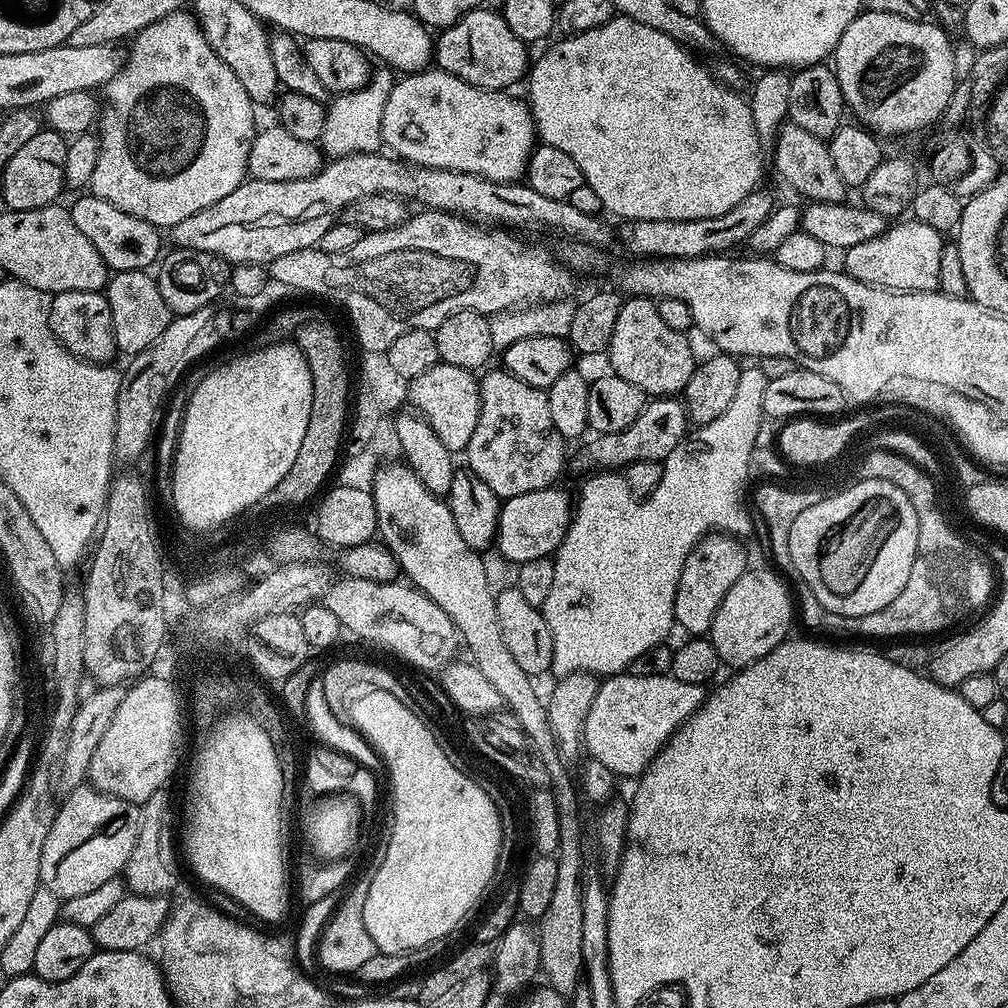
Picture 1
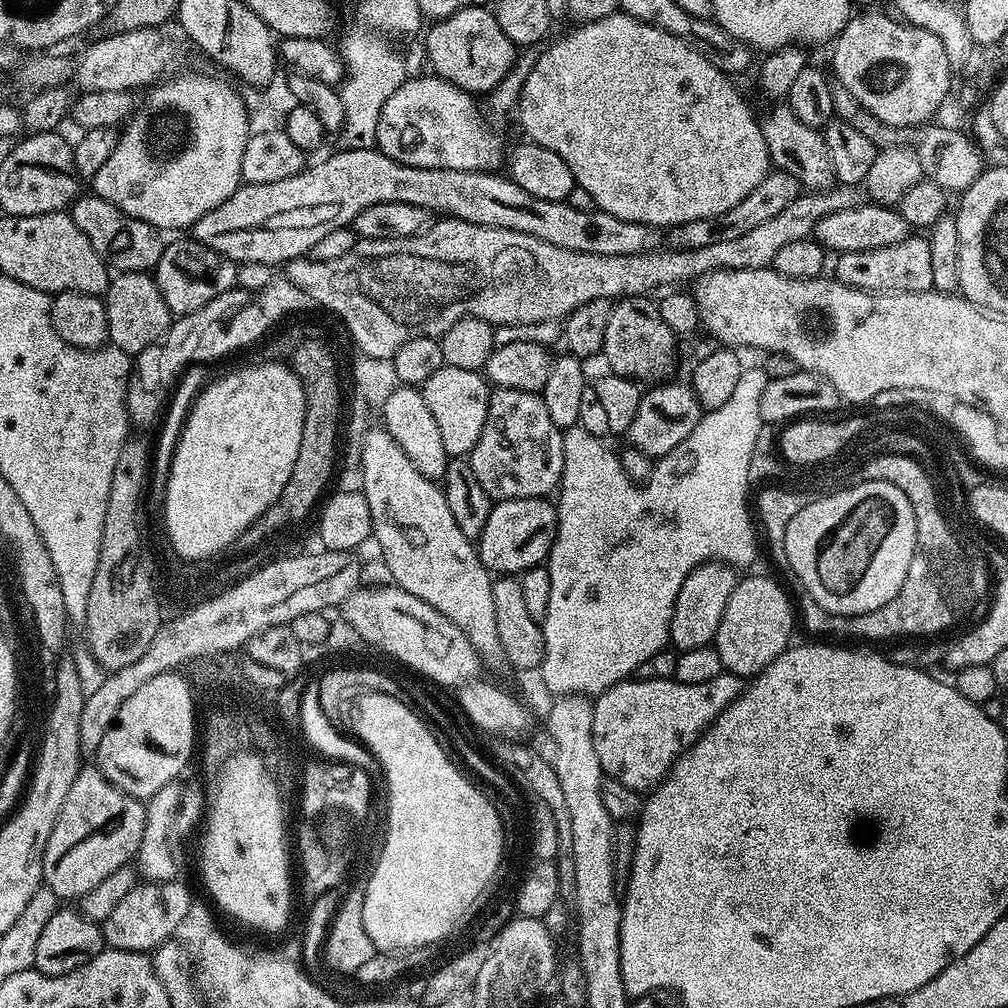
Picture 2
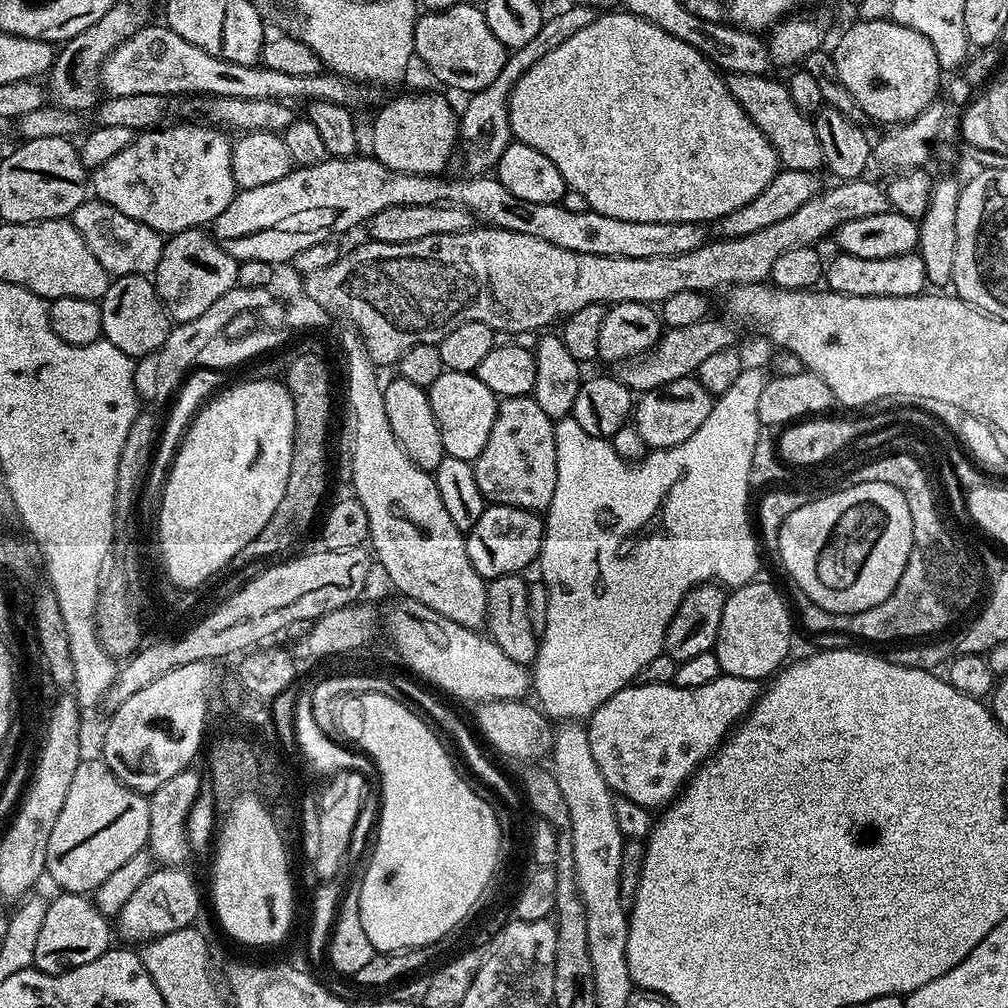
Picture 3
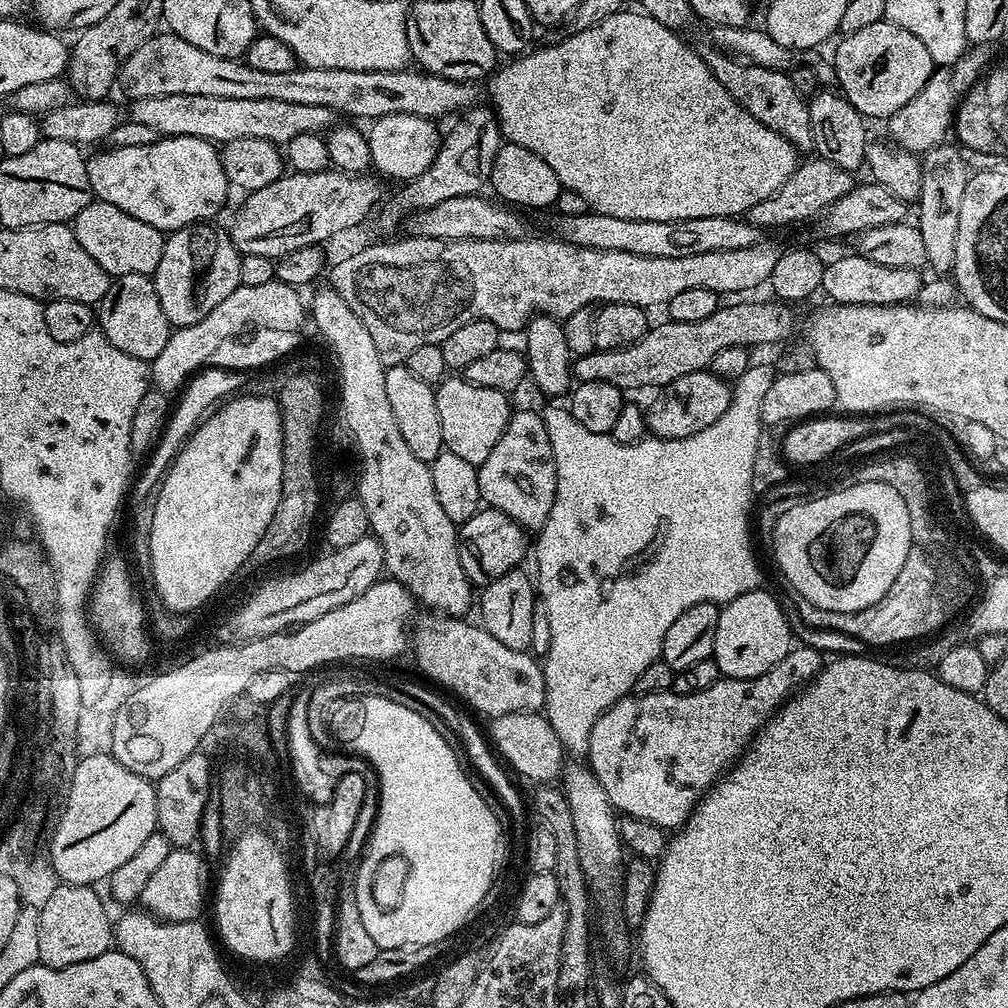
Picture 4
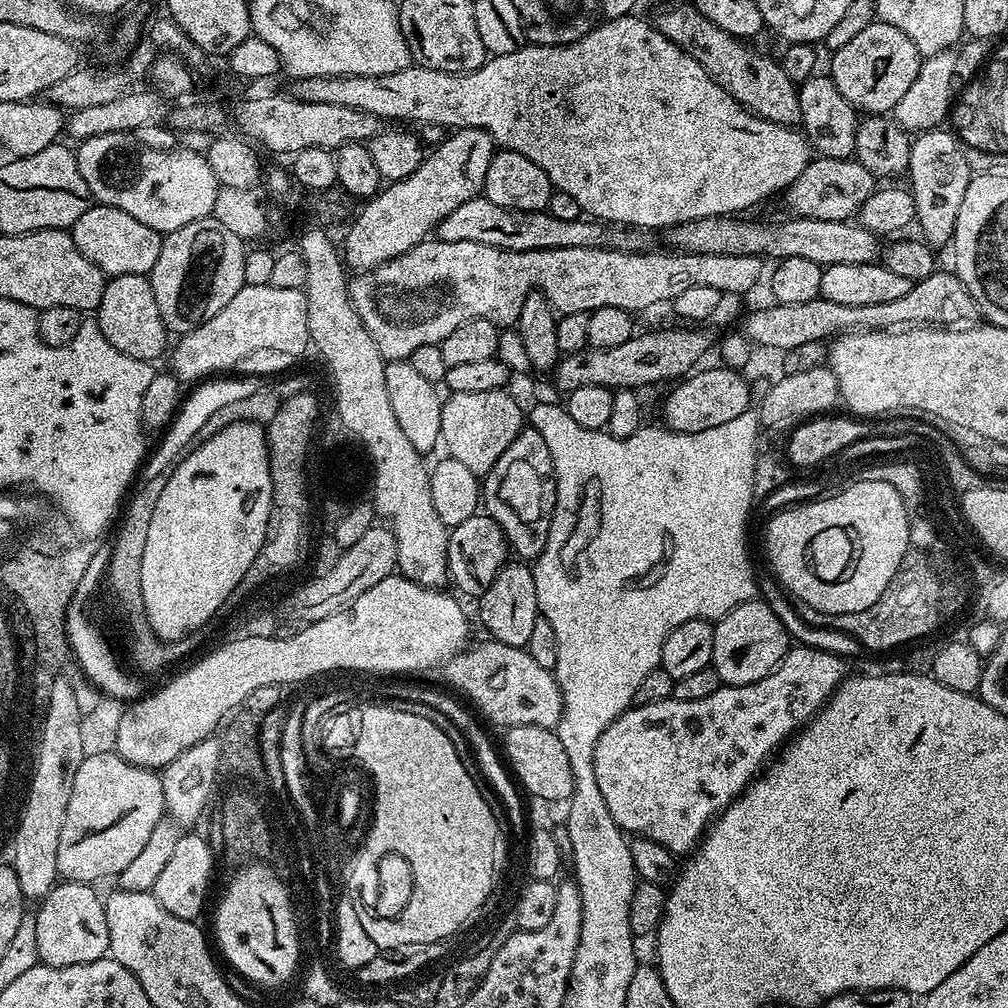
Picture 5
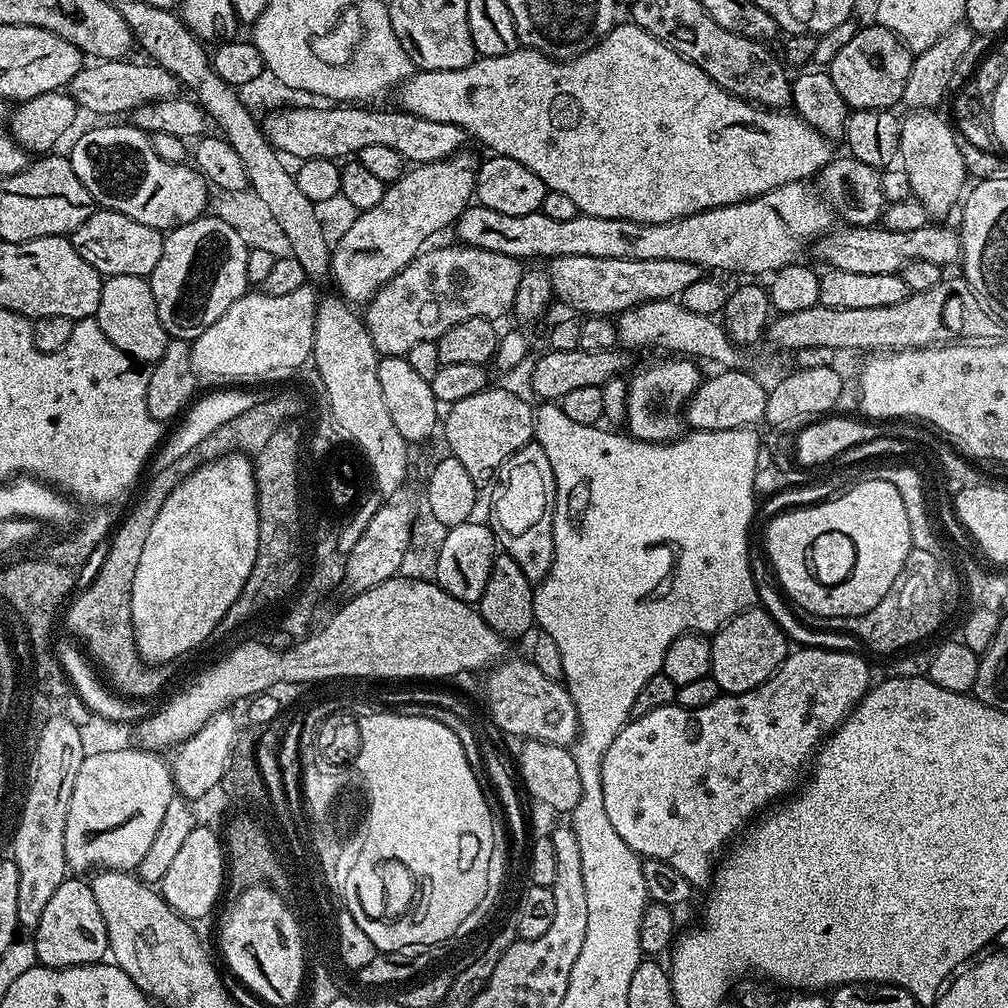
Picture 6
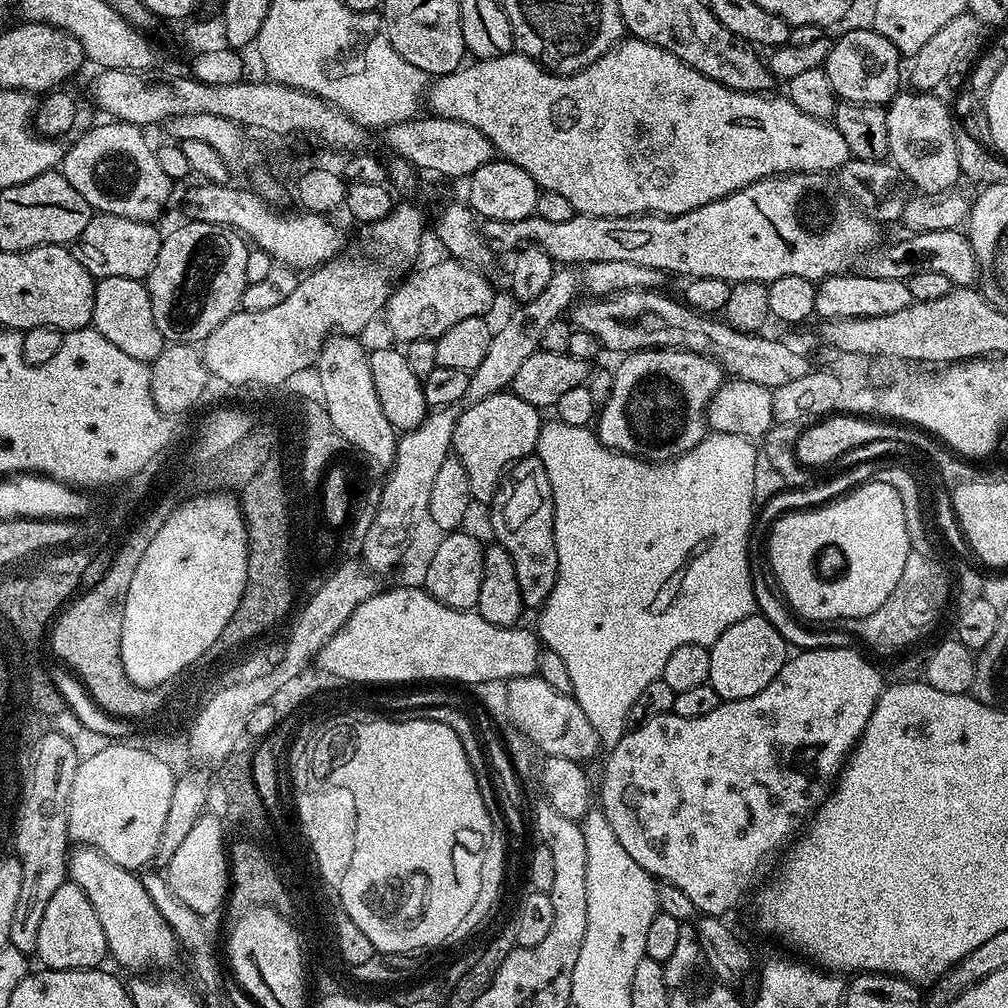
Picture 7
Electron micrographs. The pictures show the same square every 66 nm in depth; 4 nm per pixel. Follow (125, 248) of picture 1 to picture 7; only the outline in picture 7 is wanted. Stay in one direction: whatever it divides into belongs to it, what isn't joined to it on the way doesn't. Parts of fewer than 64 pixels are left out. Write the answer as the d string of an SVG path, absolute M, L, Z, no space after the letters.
M109 212L96 214L86 230L82 230L74 251L93 278L144 280L154 270L154 262L158 262L162 232L156 227L155 223L146 220L131 220Z

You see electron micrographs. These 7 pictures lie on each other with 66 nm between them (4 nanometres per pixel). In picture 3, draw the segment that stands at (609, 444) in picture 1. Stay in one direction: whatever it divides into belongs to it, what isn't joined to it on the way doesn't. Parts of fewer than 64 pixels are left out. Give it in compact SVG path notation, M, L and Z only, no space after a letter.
M683 376L661 388L639 393L634 404L634 423L638 434L642 434L642 442L646 442L649 449L678 446L678 442L686 442L686 438L690 438L690 434L694 434L694 430L698 430L698 426L702 426L702 422L710 418L713 403L713 393L707 392L699 380L692 376Z

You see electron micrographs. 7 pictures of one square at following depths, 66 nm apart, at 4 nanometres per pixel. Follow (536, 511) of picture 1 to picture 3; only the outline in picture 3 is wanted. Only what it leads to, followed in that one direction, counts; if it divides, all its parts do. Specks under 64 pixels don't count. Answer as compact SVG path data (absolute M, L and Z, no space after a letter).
M489 503L482 518L478 518L478 522L474 522L472 529L466 533L464 541L470 566L474 566L486 582L499 576L520 574L525 571L523 568L537 563L544 541L544 516L525 508Z

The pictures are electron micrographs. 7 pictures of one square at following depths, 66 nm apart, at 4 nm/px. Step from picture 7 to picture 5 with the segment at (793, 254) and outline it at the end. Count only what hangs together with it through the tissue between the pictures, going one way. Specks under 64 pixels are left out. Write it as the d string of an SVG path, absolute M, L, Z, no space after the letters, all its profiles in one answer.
M482 194L462 202L456 210L450 210L434 229L437 240L446 242L482 242L482 246L494 246L502 250L525 252L526 250L554 250L555 248L618 248L626 252L641 251L641 233L624 226L609 226L595 218L581 218L562 222L547 210L523 212L510 210L490 202Z

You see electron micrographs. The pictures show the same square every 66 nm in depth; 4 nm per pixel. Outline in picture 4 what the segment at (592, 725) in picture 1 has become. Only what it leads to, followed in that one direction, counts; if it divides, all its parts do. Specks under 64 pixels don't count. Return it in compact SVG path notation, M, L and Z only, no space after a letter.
M796 646L793 647L786 658L782 658L782 662L778 662L778 666L766 670L766 674L762 674L758 678L750 678L749 680L721 678L718 682L714 682L714 686L710 686L698 694L682 694L680 696L677 692L669 690L646 694L645 696L636 694L623 696L617 704L610 706L600 715L598 722L594 722L594 730L590 730L590 738L588 739L588 750L586 753L587 767L592 769L592 773L598 778L598 782L602 782L602 790L606 790L608 800L612 803L612 807L617 813L633 816L642 822L652 822L654 826L665 830L681 828L692 817L692 812L696 809L697 804L700 803L701 796L705 796L712 788L712 785L743 756L744 752L751 745L756 733L788 703L793 693L803 688L809 680L818 675L821 667L821 653L807 646Z

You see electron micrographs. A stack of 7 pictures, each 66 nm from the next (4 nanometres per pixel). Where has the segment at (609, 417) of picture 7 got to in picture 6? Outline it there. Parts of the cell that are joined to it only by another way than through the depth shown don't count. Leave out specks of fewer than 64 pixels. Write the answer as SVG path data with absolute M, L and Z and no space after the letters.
M666 358L661 364L644 368L636 377L628 380L628 401L626 402L627 435L634 440L645 440L651 444L667 444L679 440L686 432L685 408L702 383L702 375L692 358Z

